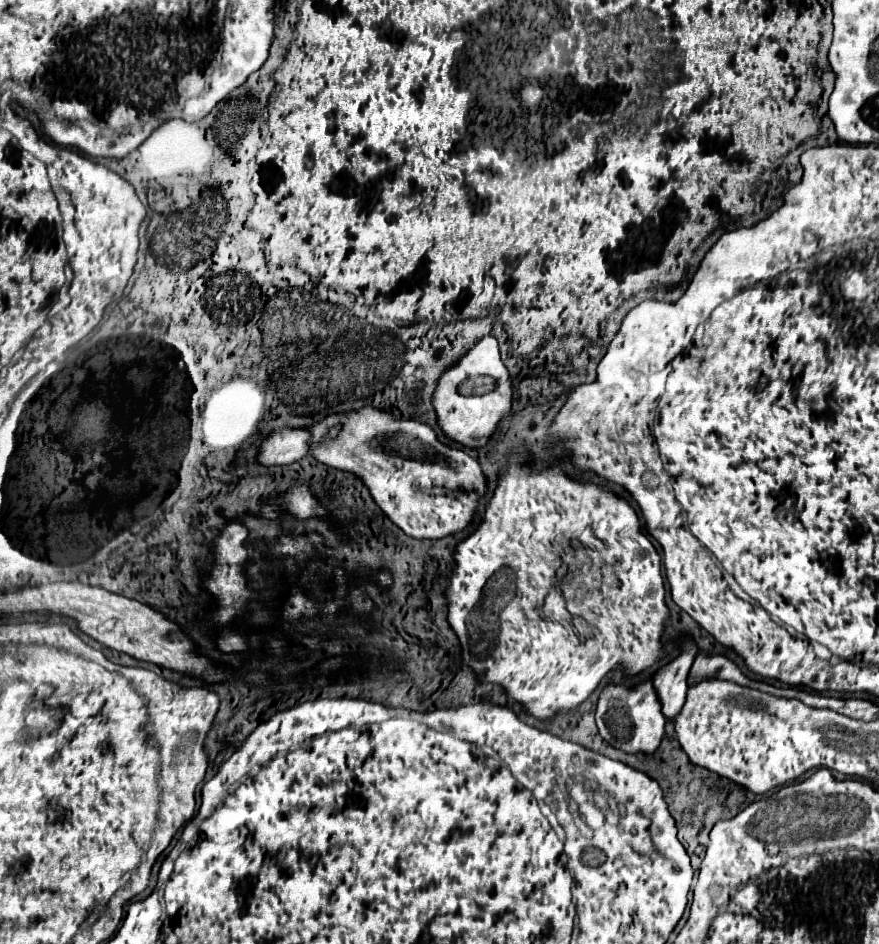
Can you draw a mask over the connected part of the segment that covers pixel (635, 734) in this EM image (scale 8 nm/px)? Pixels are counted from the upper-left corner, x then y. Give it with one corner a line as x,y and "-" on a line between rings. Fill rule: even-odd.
644,680
636,686
606,684
602,688
598,698
598,708
596,708
596,726
600,736
610,746
630,754
636,754
636,752
652,754
664,736
664,722
666,718
662,714
662,704
650,680

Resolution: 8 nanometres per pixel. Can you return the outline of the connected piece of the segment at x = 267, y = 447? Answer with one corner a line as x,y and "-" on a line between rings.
294,428
276,430
262,442
258,462
264,466
300,462
310,452
308,440
310,440
308,430
294,430

